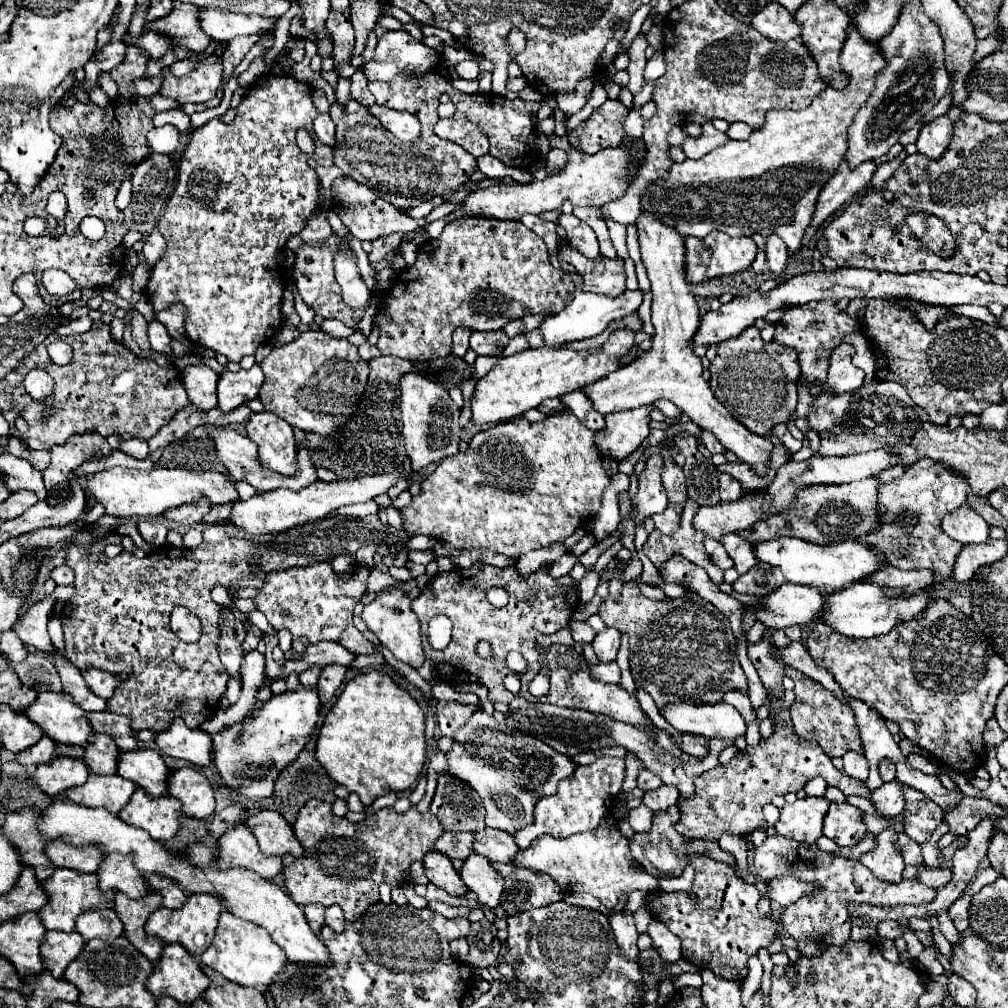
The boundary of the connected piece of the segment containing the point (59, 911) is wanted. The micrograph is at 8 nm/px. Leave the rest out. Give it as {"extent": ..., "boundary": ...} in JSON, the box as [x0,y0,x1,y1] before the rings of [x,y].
{"extent":[39,868,115,932],"boundary":[[[57,868],[51,878],[43,882],[43,890],[49,896],[49,902],[39,910],[39,918],[43,920],[43,926],[47,930],[61,930],[61,932],[73,932],[75,930],[75,918],[87,910],[107,908],[109,902],[115,898],[115,892],[107,892],[105,896],[97,888],[97,876],[95,874],[77,874],[69,868]]]}

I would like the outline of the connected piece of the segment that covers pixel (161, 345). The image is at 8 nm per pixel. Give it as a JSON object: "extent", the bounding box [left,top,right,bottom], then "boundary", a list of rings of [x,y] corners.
{"extent":[147,320,171,356],"boundary":[[[153,320],[149,322],[147,326],[147,336],[149,336],[149,342],[151,342],[151,348],[155,352],[163,352],[167,356],[171,356],[171,348],[169,348],[169,342],[171,342],[171,336],[169,332],[165,330],[165,326],[159,322],[159,320]]]}

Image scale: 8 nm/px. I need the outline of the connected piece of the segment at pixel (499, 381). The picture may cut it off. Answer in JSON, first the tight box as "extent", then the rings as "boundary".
{"extent":[469,330,635,424],"boundary":[[[619,330],[613,332],[611,338],[605,342],[605,346],[601,348],[591,348],[591,350],[571,350],[571,348],[527,348],[515,356],[507,356],[507,358],[499,358],[499,362],[493,366],[493,370],[489,370],[483,378],[477,380],[469,408],[471,408],[471,422],[473,424],[497,424],[497,422],[507,422],[515,416],[521,416],[523,412],[527,412],[529,408],[537,408],[543,400],[547,398],[559,398],[567,392],[573,392],[577,388],[583,388],[587,384],[593,384],[601,378],[605,378],[607,374],[619,370],[619,360],[623,356],[627,356],[627,348],[633,348],[635,332],[631,330]]]}

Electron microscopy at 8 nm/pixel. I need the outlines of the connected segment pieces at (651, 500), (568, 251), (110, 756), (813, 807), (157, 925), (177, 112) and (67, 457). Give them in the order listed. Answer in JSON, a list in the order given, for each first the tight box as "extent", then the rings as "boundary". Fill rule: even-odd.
[{"extent":[631,456,667,524],"boundary":[[[651,456],[647,460],[647,468],[639,476],[639,486],[635,494],[635,510],[631,512],[631,520],[635,524],[667,508],[667,496],[659,480],[659,464],[663,464],[663,460],[659,456]]]},{"extent":[557,244,625,296],"boundary":[[[565,244],[557,256],[559,260],[565,260],[577,268],[577,272],[583,276],[585,292],[597,292],[605,296],[619,296],[625,292],[625,270],[621,258],[607,260],[605,256],[599,256],[589,260],[569,244]]]},{"extent":[83,734,119,774],"boundary":[[[95,734],[93,740],[85,748],[83,762],[93,774],[115,774],[119,750],[109,736]]]},{"extent":[775,798,829,844],"boundary":[[[797,798],[793,804],[785,804],[781,808],[781,818],[775,824],[777,834],[785,838],[793,838],[797,842],[815,844],[821,838],[823,818],[829,808],[827,798]]]},{"extent":[145,894,223,956],"boundary":[[[191,894],[187,898],[187,902],[181,908],[177,908],[177,910],[167,910],[167,908],[155,910],[149,916],[147,924],[145,924],[145,932],[149,936],[157,936],[163,944],[177,942],[187,952],[191,952],[193,956],[199,956],[211,944],[221,912],[223,912],[223,900],[217,900],[217,896],[211,896],[211,894]]]},{"extent":[153,108,191,132],"boundary":[[[171,108],[171,110],[165,110],[165,112],[159,112],[155,118],[153,118],[155,126],[163,126],[163,124],[173,124],[179,128],[179,132],[187,132],[187,128],[191,126],[191,120],[189,116],[183,112],[183,108]]]},{"extent":[43,432,111,504],"boundary":[[[85,432],[85,434],[73,434],[69,440],[61,446],[51,448],[51,464],[43,472],[45,488],[49,492],[47,502],[59,504],[61,500],[69,498],[69,472],[79,468],[85,460],[101,458],[111,452],[111,446],[107,444],[107,438],[99,436],[99,432]]]}]

